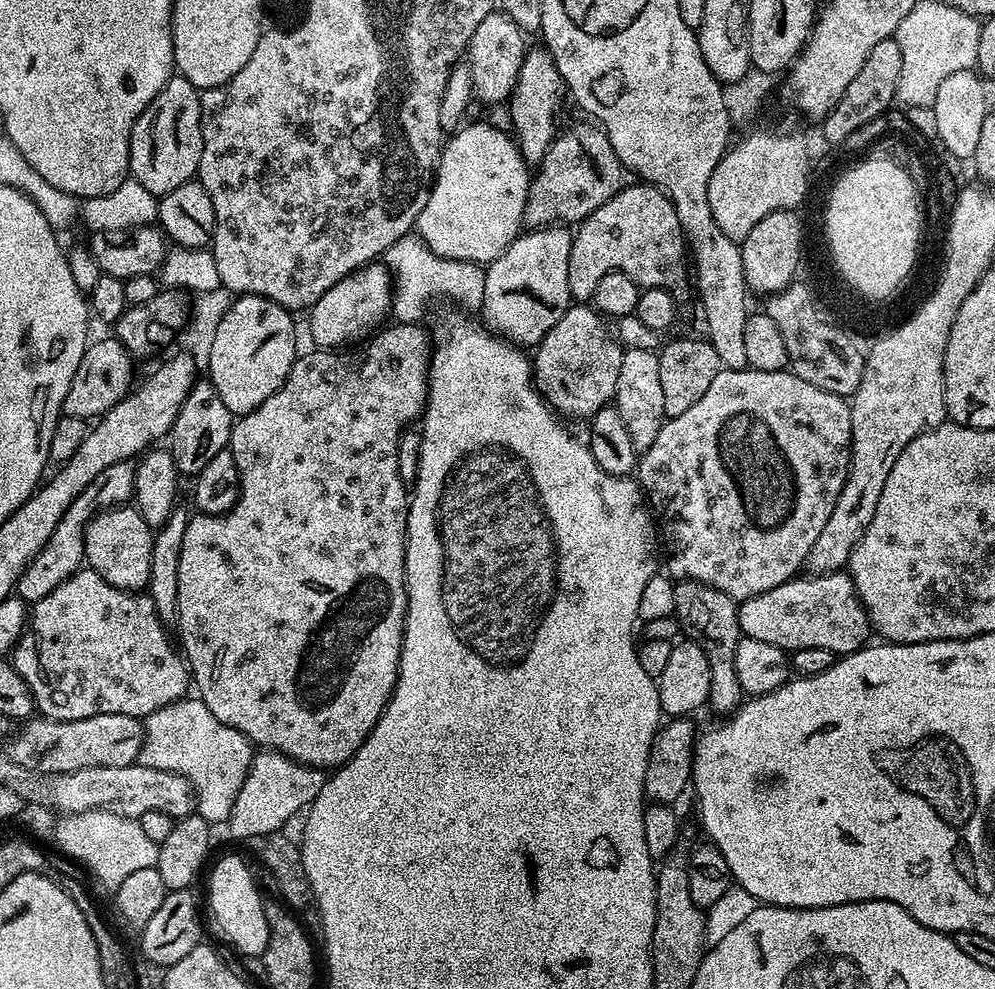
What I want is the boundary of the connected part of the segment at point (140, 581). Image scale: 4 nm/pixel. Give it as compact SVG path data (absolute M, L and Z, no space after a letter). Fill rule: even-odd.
M121 506L97 512L84 535L84 558L87 567L106 578L106 582L110 582L110 586L115 588L127 592L147 589L153 535L154 530L134 506Z

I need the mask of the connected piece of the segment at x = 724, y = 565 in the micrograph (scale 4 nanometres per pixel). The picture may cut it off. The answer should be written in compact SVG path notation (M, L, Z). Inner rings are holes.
M749 367L724 368L718 378L710 382L710 390L706 390L706 394L702 394L702 398L698 398L698 402L694 402L686 414L665 419L662 430L658 430L658 438L643 449L638 460L638 483L658 521L663 539L664 536L668 539L667 575L676 582L697 580L706 586L714 586L714 590L722 590L722 594L737 602L766 594L766 590L774 590L774 586L782 586L787 580L793 579L804 568L804 559L810 554L810 546L814 546L818 534L822 534L822 526L830 522L838 494L842 494L842 486L848 481L851 457L852 410L845 397L818 390L818 386L802 382L802 378L795 376L791 370L767 372Z

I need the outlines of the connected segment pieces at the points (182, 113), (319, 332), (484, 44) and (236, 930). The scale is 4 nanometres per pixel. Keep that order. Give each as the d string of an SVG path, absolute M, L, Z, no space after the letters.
M173 74L134 122L128 159L131 179L142 182L157 198L165 196L199 173L203 145L200 92L185 76Z
M373 262L367 268L342 278L342 282L330 286L330 290L326 290L326 294L322 294L322 298L318 298L318 302L307 313L308 332L316 343L313 345L320 350L340 350L375 333L378 326L385 323L383 320L389 319L393 291L393 277L380 262Z
M494 11L482 20L466 49L466 67L471 74L473 97L486 104L505 103L517 84L518 70L521 69L526 51L526 40L520 28L509 16Z
M224 856L212 868L212 873L208 876L208 904L212 907L212 916L216 919L216 924L220 927L220 936L228 944L233 944L244 956L263 957L266 950L266 942L270 938L270 930L266 922L264 913L265 897L260 896L256 889L256 880L252 877L252 872L248 869L248 864L240 856Z

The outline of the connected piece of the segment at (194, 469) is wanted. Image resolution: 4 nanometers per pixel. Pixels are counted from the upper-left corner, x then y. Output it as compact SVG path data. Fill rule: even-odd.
M197 382L192 385L170 433L170 451L176 471L181 477L195 478L202 474L202 470L214 459L214 454L225 451L231 445L233 423L232 412L226 410L226 402L218 398L211 382Z

